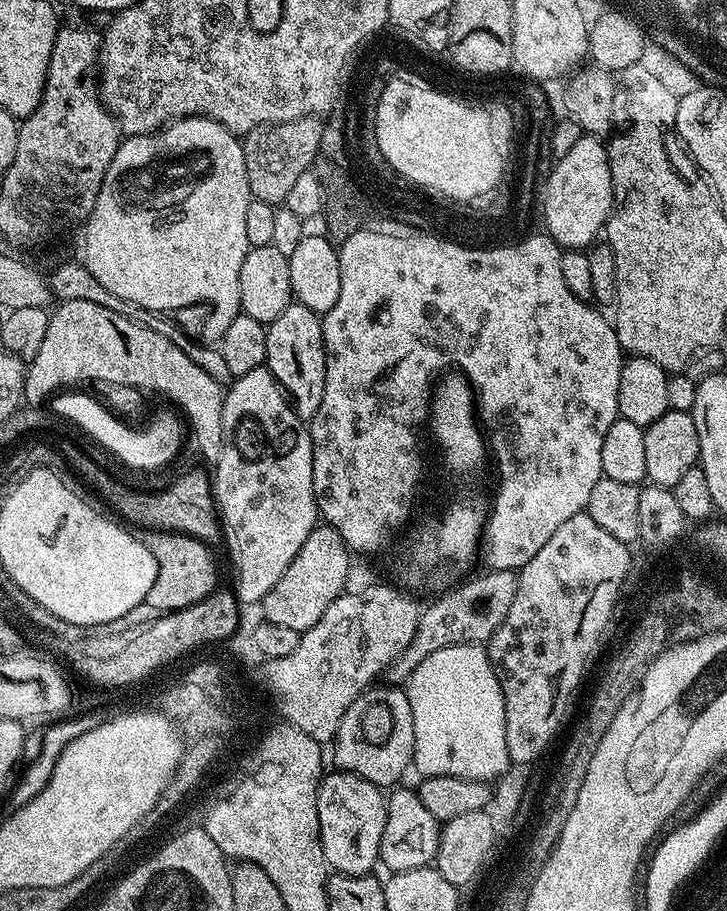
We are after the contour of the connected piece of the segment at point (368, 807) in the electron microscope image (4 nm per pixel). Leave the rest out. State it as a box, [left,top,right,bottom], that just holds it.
[318,770,388,876]

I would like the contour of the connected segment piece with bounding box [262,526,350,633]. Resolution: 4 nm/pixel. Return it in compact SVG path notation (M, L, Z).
M327 526L316 527L310 538L302 542L302 550L298 550L294 562L286 566L286 574L282 574L274 590L266 594L262 602L263 619L279 626L288 626L298 633L307 631L318 622L326 608L349 587L348 559L349 550L342 542L338 530Z

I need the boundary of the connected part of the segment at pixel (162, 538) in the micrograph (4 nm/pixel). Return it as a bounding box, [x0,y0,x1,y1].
[139,531,217,613]

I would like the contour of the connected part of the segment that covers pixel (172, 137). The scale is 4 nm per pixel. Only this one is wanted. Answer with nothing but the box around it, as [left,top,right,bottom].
[82,116,254,342]

